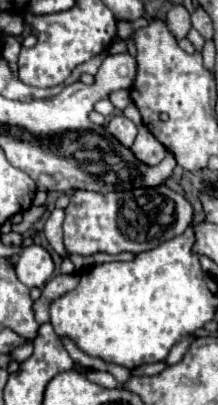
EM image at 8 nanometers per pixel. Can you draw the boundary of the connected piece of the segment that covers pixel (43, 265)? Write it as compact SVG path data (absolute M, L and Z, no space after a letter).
M28 246L20 258L18 258L18 264L16 264L16 274L20 278L22 284L26 284L28 288L42 288L50 276L54 272L54 262L50 258L50 254L42 248L42 246Z

